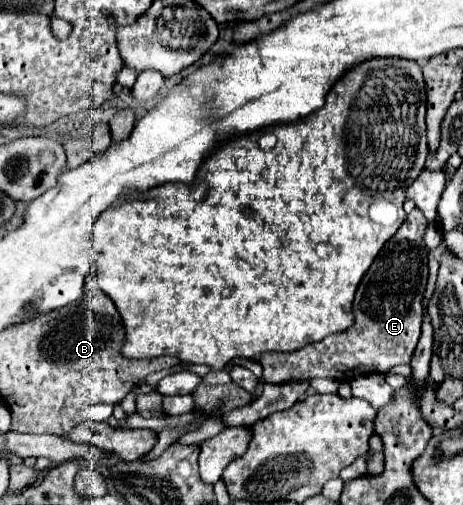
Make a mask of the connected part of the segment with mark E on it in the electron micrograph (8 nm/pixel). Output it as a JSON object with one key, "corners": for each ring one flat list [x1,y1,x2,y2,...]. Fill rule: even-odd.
{"corners":[[414,208,364,274,354,298,354,326,348,328,348,332,328,336,292,354,268,352,268,356,260,356,262,380,278,386,290,380,312,378,332,378,344,382,406,364,414,354,424,318,422,296,428,280,428,248,424,244,426,228,428,220,418,208]]}

